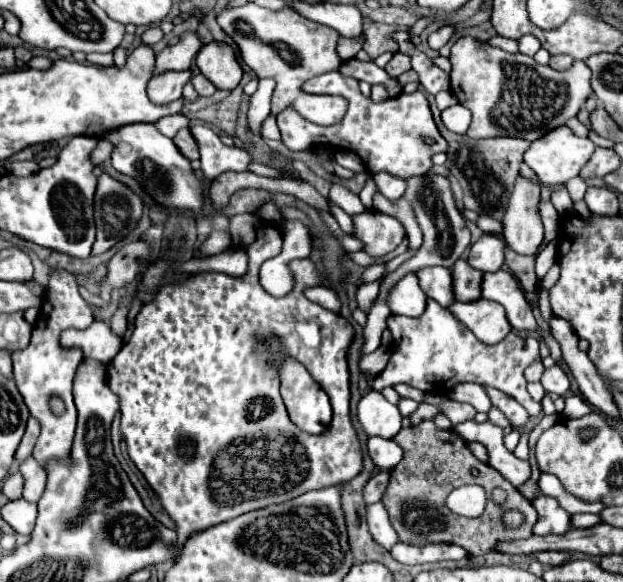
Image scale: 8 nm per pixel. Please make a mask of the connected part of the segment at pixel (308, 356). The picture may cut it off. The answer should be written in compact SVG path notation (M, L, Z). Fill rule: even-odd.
M260 224L256 228L256 240L244 246L244 250L250 262L248 274L242 278L204 272L164 284L154 302L140 308L130 340L106 370L110 390L120 398L122 434L128 456L176 522L178 546L182 546L192 532L216 526L250 510L292 500L308 490L344 484L362 470L362 446L350 420L350 372L346 356L354 340L352 324L304 296L304 288L320 286L326 278L316 264L292 264L296 286L286 298L270 298L270 294L266 294L258 282L258 270L264 260L274 258L282 250L282 232L278 226ZM270 336L280 336L286 356L304 364L330 396L334 418L326 432L318 436L300 432L288 418L280 396L278 366L266 360L264 354L254 354L256 342L268 340ZM222 498L240 500L226 504Z

